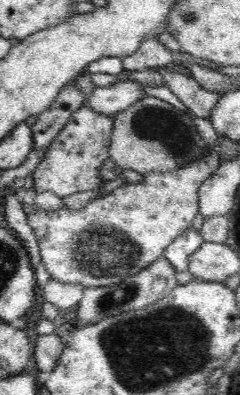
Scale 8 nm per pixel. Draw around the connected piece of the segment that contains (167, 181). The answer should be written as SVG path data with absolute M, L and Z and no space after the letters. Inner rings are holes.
M213 148L206 149L201 159L194 159L192 163L166 173L152 171L143 175L140 182L126 183L102 197L96 197L78 211L70 211L62 203L56 211L44 213L34 203L34 211L28 215L28 224L38 238L40 256L50 278L55 277L64 283L80 284L85 288L111 286L122 283L122 280L158 261L174 239L193 227L192 219L199 213L198 190L202 182L219 169L219 165L219 158Z

